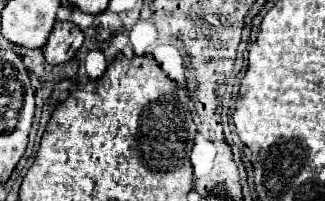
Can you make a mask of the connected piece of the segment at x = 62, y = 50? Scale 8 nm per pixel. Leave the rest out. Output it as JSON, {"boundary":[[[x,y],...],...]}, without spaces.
{"boundary":[[[55,22],[53,32],[43,46],[43,58],[47,64],[57,66],[69,62],[83,44],[83,32],[73,22]]]}

